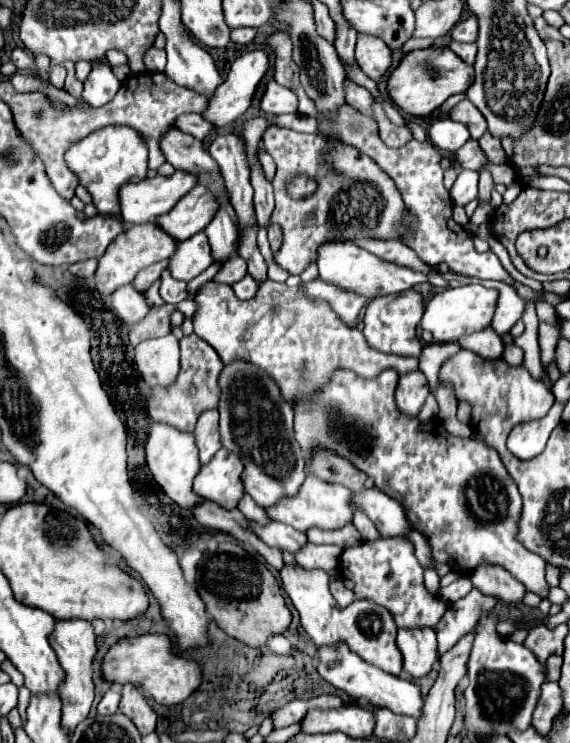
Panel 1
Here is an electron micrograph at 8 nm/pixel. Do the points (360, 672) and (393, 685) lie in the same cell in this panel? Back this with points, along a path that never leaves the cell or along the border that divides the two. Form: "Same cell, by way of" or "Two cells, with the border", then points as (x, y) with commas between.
Same cell, by way of (362, 679)

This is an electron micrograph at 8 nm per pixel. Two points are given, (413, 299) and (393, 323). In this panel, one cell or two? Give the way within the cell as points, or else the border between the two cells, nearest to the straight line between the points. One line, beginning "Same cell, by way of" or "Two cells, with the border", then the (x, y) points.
Same cell, by way of (397, 312)

